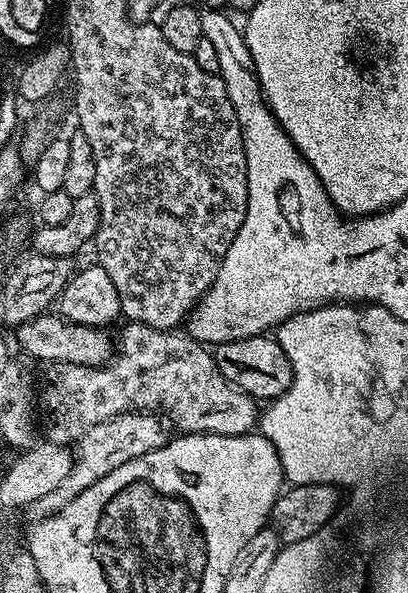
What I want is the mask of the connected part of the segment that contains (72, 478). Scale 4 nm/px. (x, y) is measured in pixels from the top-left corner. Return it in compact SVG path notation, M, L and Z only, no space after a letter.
M151 411L118 413L116 417L89 427L89 431L85 431L74 446L69 473L65 475L65 479L61 479L61 483L57 483L57 488L45 495L45 499L37 502L37 509L40 509L38 512L43 515L58 513L65 503L69 503L85 487L91 487L97 479L113 471L113 467L121 467L121 463L129 463L129 459L137 459L149 451L159 449L169 440L166 428L168 426L164 418Z

